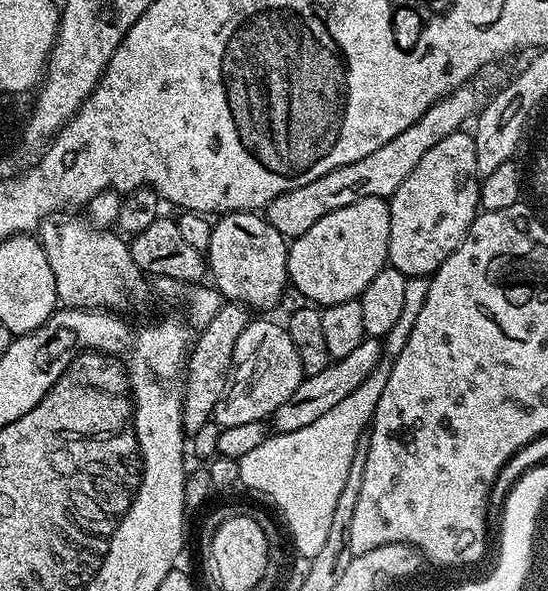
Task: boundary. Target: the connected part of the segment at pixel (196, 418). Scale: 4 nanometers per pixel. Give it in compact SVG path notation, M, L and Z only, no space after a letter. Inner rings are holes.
M225 303L208 323L196 334L192 342L185 368L185 394L183 395L183 427L186 434L193 435L211 420L215 407L225 396L225 390L233 375L233 356L239 335L249 326L251 313L246 306Z

